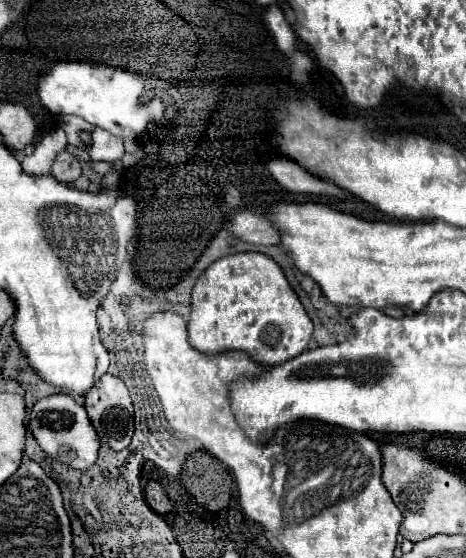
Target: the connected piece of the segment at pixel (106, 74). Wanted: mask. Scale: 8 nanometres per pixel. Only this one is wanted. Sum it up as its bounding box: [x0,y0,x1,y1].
[36,62,154,138]

